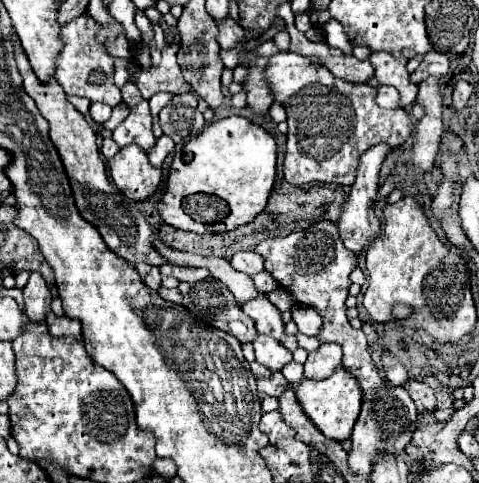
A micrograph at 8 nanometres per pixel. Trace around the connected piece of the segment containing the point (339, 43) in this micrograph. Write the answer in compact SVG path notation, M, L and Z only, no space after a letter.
M329 19L323 23L323 27L319 25L325 41L329 47L335 47L335 49L341 49L343 55L351 55L353 53L353 47L347 39L347 33L343 31L343 25L337 21L337 19Z

